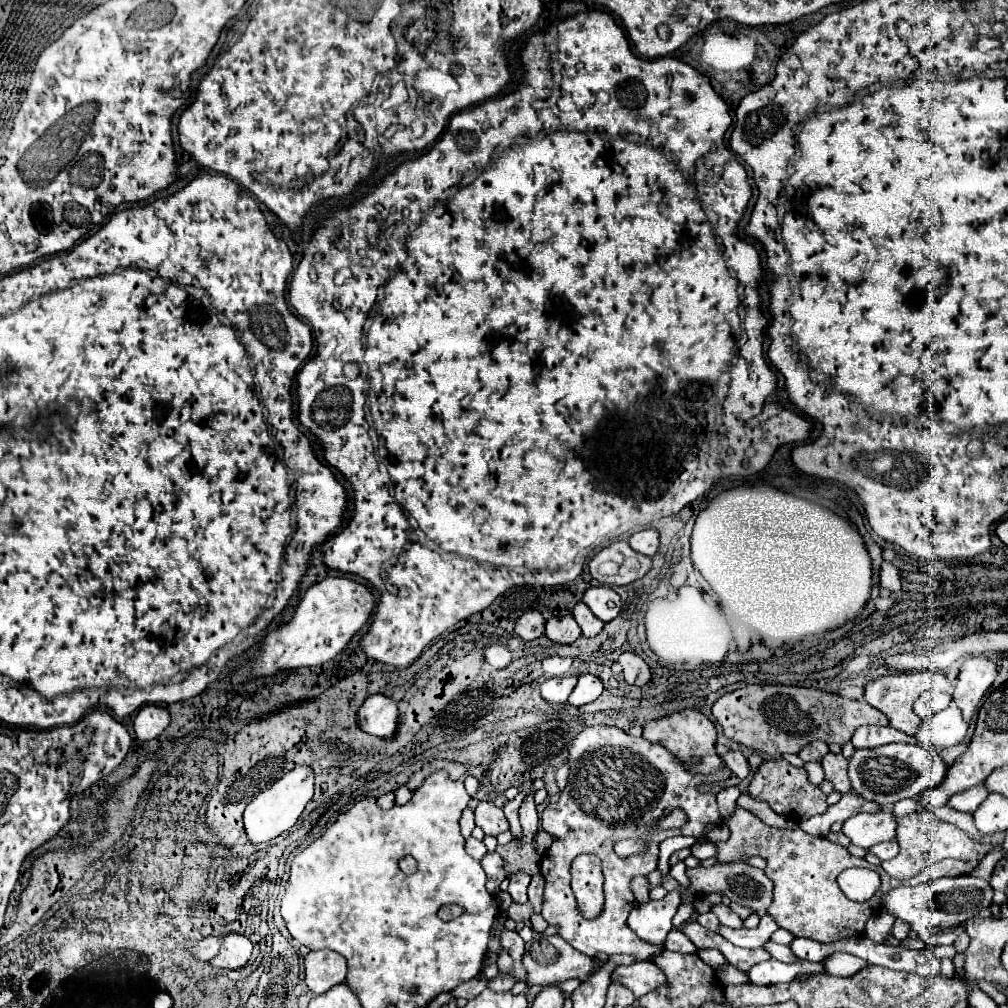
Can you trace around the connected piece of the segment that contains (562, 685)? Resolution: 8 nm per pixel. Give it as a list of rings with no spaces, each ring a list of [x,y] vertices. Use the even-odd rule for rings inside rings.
[[[577,676],[549,678],[541,684],[541,696],[549,702],[567,702],[575,684],[577,684]]]

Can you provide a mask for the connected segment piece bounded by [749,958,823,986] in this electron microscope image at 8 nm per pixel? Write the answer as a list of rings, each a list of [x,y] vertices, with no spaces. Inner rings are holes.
[[[775,958],[761,962],[749,970],[749,978],[757,986],[769,986],[777,982],[791,982],[799,974],[819,974],[823,968],[817,962],[797,962],[797,964],[785,964],[777,962]]]

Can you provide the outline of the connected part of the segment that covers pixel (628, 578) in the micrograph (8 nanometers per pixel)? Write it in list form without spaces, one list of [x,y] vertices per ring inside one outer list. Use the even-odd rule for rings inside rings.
[[[625,540],[609,544],[599,554],[595,554],[595,558],[589,562],[591,576],[597,582],[609,584],[609,586],[631,584],[631,582],[643,578],[651,570],[651,566],[653,566],[651,558],[645,554],[637,554]],[[609,562],[615,562],[619,566],[617,574],[601,572],[601,564],[609,564]]]

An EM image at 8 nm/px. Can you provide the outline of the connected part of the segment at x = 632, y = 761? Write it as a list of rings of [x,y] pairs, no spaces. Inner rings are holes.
[[[591,726],[583,730],[569,746],[567,762],[571,766],[569,782],[559,800],[547,804],[541,814],[541,830],[553,836],[553,844],[541,860],[541,874],[545,878],[541,914],[549,924],[559,926],[557,934],[563,936],[581,954],[633,954],[639,960],[653,960],[663,948],[655,948],[643,942],[627,926],[627,916],[636,905],[630,890],[631,878],[649,874],[657,868],[659,844],[671,834],[703,838],[719,824],[721,816],[715,796],[699,794],[697,786],[703,782],[727,780],[731,776],[731,770],[725,766],[713,776],[691,776],[661,744],[651,744],[645,738],[633,738],[613,726]],[[673,808],[685,810],[689,822],[683,828],[657,832],[651,838],[651,846],[647,848],[647,852],[641,856],[619,858],[613,854],[613,844],[617,840],[623,840],[623,834],[629,834],[629,838],[645,836],[653,822],[669,814]],[[585,810],[601,810],[601,816],[587,814]],[[581,852],[591,852],[603,862],[605,906],[601,914],[591,920],[587,920],[581,910],[577,910],[577,900],[569,886],[569,866]]]

